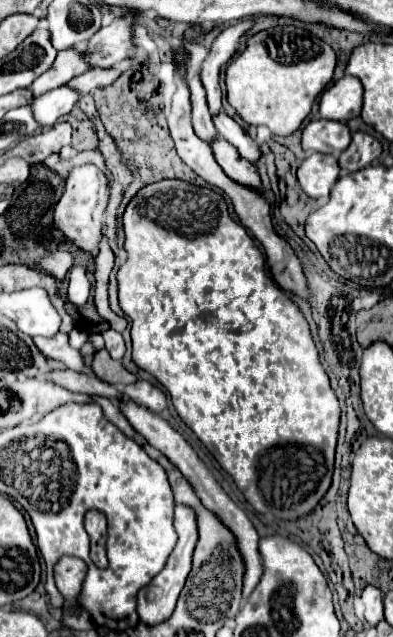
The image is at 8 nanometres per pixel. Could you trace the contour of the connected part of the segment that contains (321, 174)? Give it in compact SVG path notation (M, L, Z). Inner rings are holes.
M311 153L299 167L297 171L299 185L301 189L313 197L329 197L331 187L335 185L339 177L339 165L333 155L323 155L323 153Z

